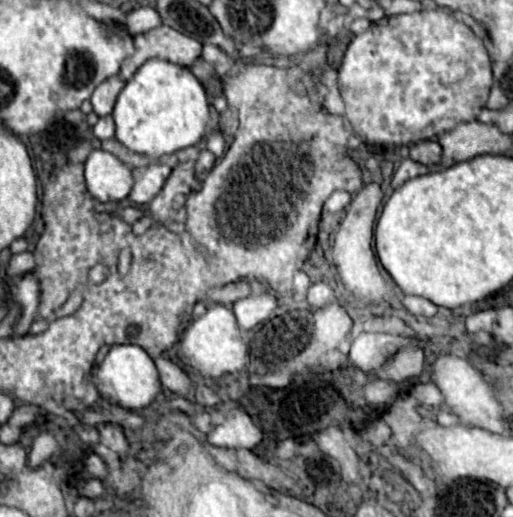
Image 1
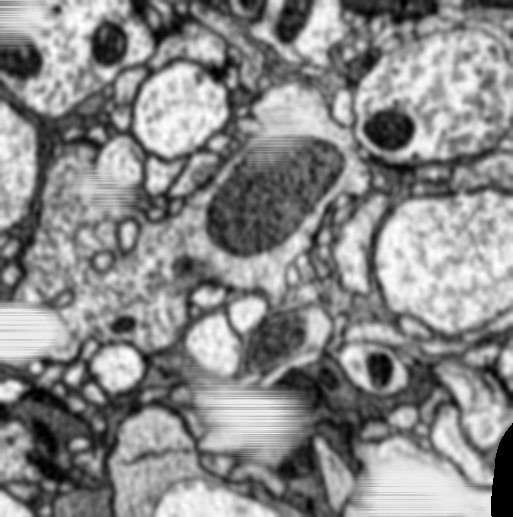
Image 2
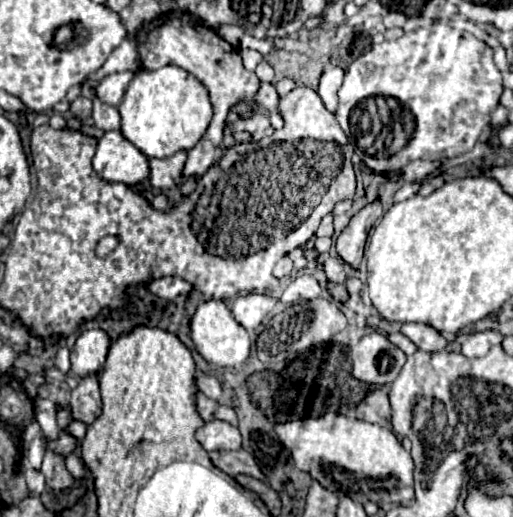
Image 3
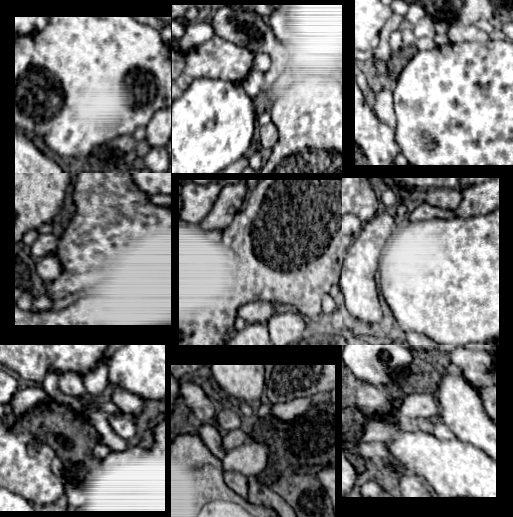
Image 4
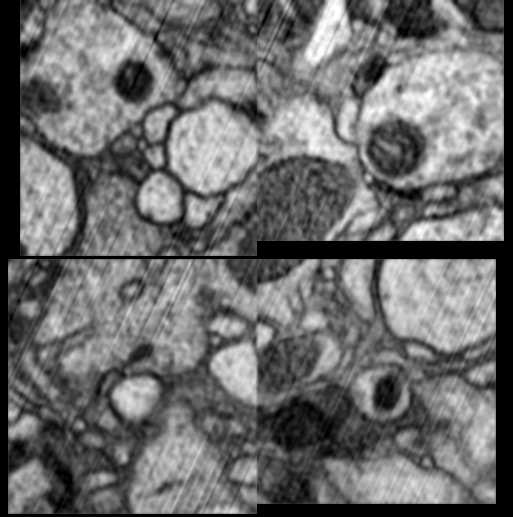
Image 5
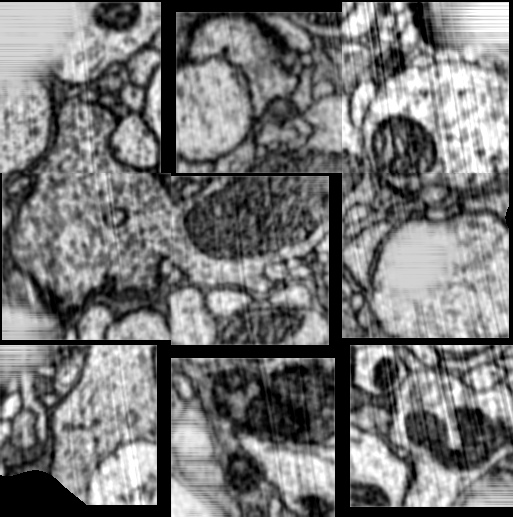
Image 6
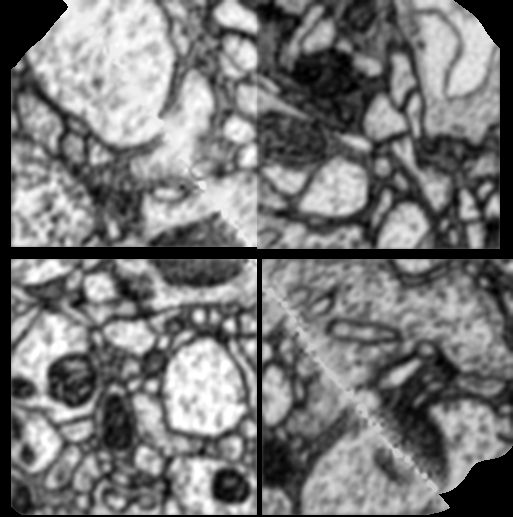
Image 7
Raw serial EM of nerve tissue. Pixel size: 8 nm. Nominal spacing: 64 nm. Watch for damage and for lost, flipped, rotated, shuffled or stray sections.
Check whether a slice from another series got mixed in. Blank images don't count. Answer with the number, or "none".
none

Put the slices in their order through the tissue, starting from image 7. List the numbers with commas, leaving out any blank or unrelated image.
7, 1, 4, 2, 5, 6, 3

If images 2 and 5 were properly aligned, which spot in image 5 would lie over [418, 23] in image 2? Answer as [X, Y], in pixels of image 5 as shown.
[419, 41]

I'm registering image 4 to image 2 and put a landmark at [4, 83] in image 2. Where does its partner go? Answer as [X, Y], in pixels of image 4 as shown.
[23, 124]

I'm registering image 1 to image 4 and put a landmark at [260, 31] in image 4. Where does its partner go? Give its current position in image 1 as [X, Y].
[206, 21]

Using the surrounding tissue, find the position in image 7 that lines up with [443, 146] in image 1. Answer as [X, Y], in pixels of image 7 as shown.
[60, 139]

